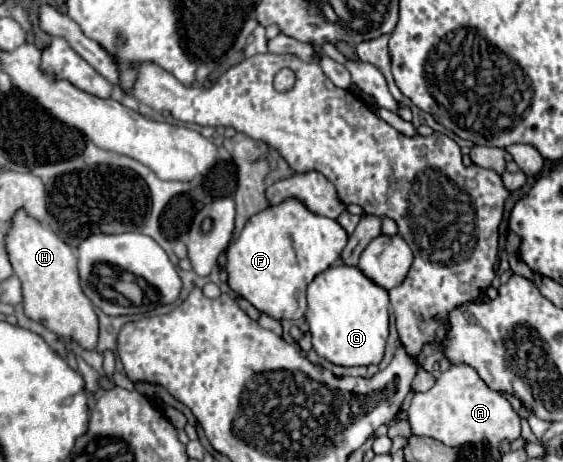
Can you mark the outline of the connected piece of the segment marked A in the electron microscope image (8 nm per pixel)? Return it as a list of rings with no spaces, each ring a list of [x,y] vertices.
[[[449,366],[433,388],[417,392],[409,406],[409,424],[415,436],[429,436],[447,446],[461,446],[467,442],[487,440],[497,446],[501,440],[513,442],[521,436],[519,416],[511,404],[499,394],[489,390],[477,372],[469,366]]]

